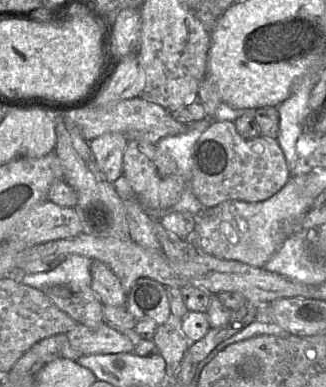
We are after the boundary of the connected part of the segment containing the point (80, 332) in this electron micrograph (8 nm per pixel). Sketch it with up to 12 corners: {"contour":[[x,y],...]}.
{"contour":[[77,324],[60,356],[132,353],[126,335],[106,324]]}

